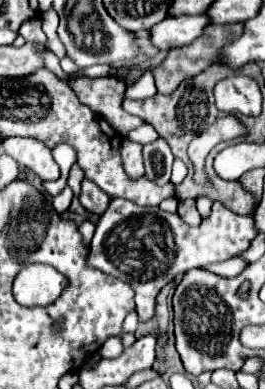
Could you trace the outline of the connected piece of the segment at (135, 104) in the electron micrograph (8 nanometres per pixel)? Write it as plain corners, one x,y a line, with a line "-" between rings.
209,66
205,72
189,78
189,80
183,80
179,84
179,88
167,96
155,94
155,96
145,98
145,100
125,98
123,110
153,124
155,130
159,132
159,136
169,142
175,158
183,160
191,168
189,158
187,158
187,146
197,134
201,134
205,130
205,120
207,120
207,128
209,128
219,118
219,110
217,110
215,100
213,100
213,86
225,76
229,76
229,70
225,66

